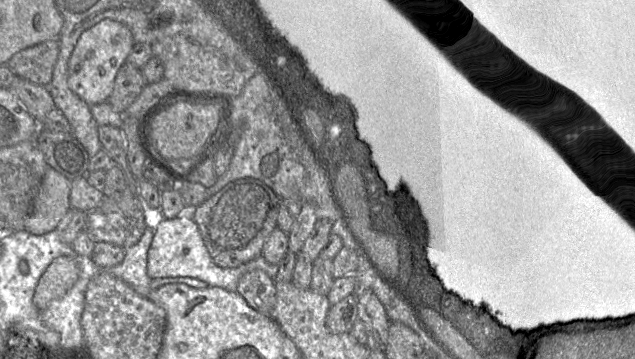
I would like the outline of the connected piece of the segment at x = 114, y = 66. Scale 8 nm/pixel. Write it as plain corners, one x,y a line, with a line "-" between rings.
105,19
84,31
68,63
70,89
89,106
107,102
116,76
135,45
131,31
122,23

